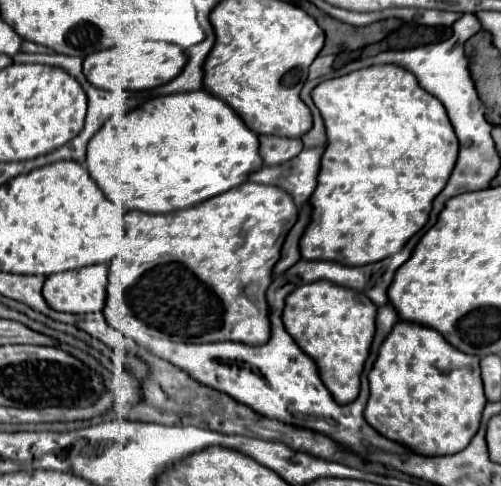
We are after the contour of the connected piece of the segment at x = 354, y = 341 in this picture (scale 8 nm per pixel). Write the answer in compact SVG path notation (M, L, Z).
M329 281L303 285L287 295L283 309L283 325L295 343L317 363L319 375L341 405L351 403L359 395L359 379L375 335L377 307L363 295Z

